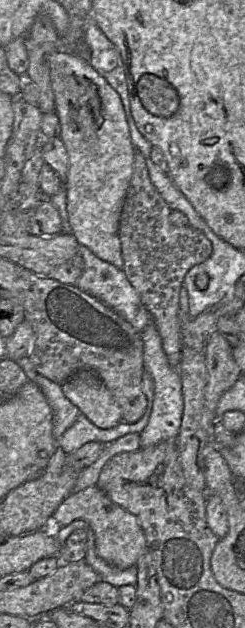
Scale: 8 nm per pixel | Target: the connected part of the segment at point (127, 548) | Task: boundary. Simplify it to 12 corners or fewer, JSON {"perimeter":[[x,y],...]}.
{"perimeter":[[96,486],[68,495],[59,527],[85,521],[98,557],[119,569],[147,551],[137,518]]}

